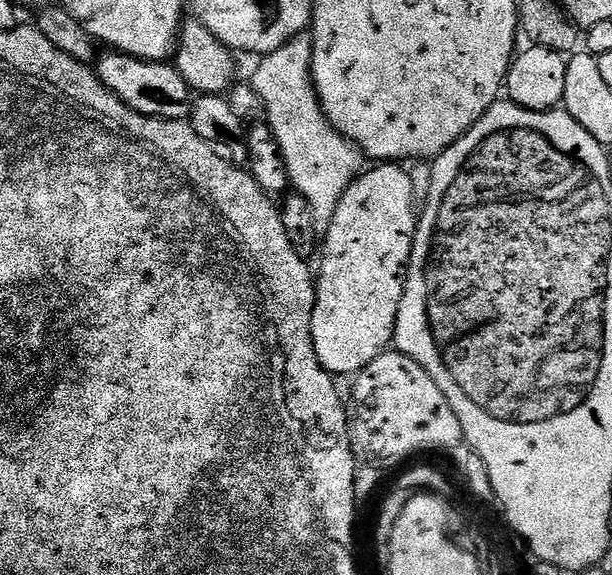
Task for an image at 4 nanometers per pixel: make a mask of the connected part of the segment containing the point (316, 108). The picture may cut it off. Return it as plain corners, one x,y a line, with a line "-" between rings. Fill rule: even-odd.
310,33
293,36
281,48
262,55
255,75
249,78
252,91
263,102
265,123
279,145
294,193
309,200
316,235
326,234
341,196
365,169
364,155
329,124
311,79
313,46

